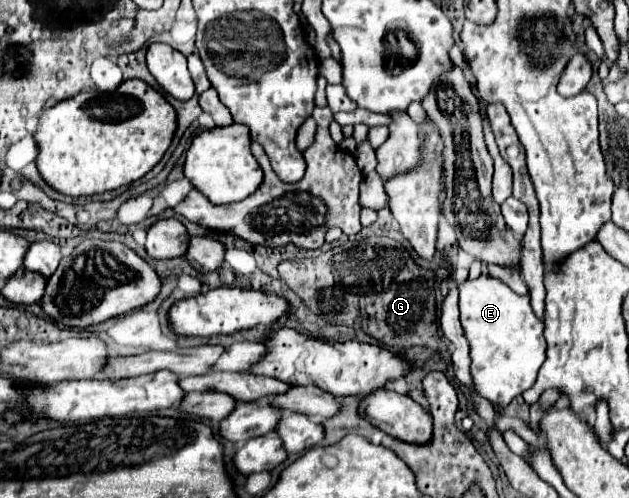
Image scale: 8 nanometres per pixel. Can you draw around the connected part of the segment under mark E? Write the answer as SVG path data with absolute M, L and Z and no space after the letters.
M485 272L477 280L459 284L459 310L471 346L473 388L493 404L507 406L515 396L533 386L539 366L545 362L543 322L533 314L529 296L515 294Z

